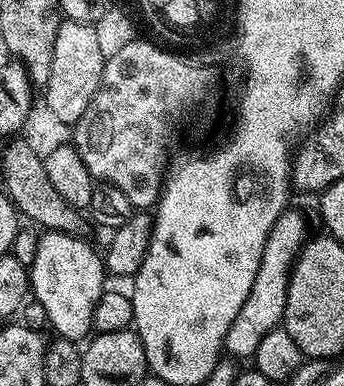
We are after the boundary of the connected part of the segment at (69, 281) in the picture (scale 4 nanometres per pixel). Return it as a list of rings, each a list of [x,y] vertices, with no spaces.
[[[45,230],[43,234],[40,235],[40,240],[38,241],[38,253],[34,253],[34,265],[30,268],[30,291],[34,296],[34,299],[37,299],[37,301],[40,302],[40,307],[44,310],[44,315],[48,318],[49,325],[56,330],[55,334],[59,336],[59,338],[70,339],[73,341],[81,341],[80,339],[84,338],[84,340],[87,340],[89,336],[93,334],[92,318],[94,317],[94,305],[98,305],[98,297],[104,290],[106,290],[106,283],[104,283],[104,279],[106,280],[106,268],[101,252],[99,250],[95,251],[86,240],[79,239],[78,236],[79,234],[70,231]]]

